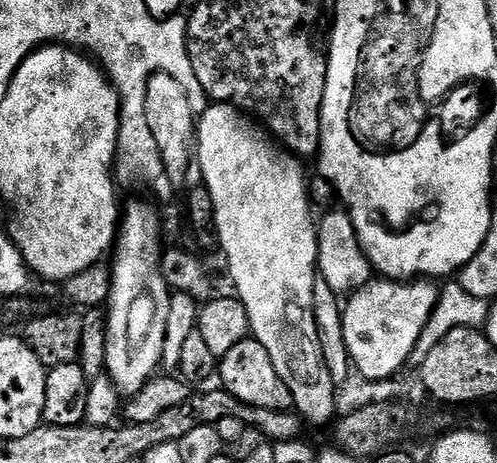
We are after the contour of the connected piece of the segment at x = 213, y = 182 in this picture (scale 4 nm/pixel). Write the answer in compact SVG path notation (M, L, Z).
M212 103L203 108L196 124L194 155L198 163L200 159L203 186L214 201L218 247L224 250L228 275L236 286L235 298L248 314L251 338L258 340L266 353L270 353L278 377L282 377L286 389L290 389L295 414L308 425L331 424L337 414L338 384L332 379L330 369L326 369L322 345L318 341L318 325L314 321L318 223L315 218L312 220L314 207L309 200L309 180L304 179L304 167L300 164L303 162L271 138L259 122L229 103Z

